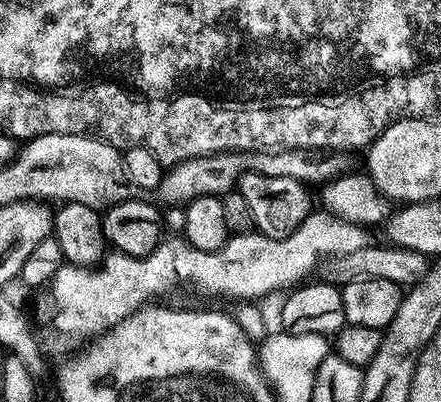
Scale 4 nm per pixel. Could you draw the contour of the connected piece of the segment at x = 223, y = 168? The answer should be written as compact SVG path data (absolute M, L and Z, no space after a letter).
M280 150L277 152L237 152L234 154L215 154L211 158L191 158L171 167L165 173L158 197L164 202L193 202L198 196L215 194L223 196L233 189L245 170L253 170L266 176L290 176L305 184L322 184L341 173L342 167L336 156L309 156L303 150Z

